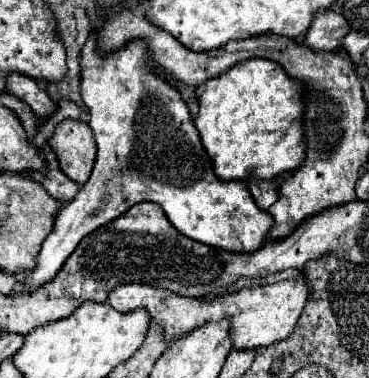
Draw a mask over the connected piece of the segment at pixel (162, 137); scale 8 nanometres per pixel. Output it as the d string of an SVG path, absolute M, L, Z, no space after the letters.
M92 32L82 48L82 62L80 62L82 86L80 88L82 88L82 100L90 110L88 124L94 132L96 146L98 146L96 164L90 180L80 188L78 196L56 214L52 232L42 242L42 248L36 256L36 266L34 270L28 272L20 292L32 292L44 286L46 282L52 282L84 236L108 224L110 220L118 218L122 212L126 212L130 206L138 202L154 202L162 206L166 218L178 232L202 244L226 252L234 252L234 254L252 254L260 250L270 236L270 228L274 224L272 216L256 206L250 190L246 188L248 186L246 182L242 180L222 182L214 176L212 162L202 148L202 142L198 138L186 102L164 78L146 70L146 54L148 54L146 42L130 42L124 46L124 50L110 54L106 60L100 54L96 54L94 48L96 44Z

